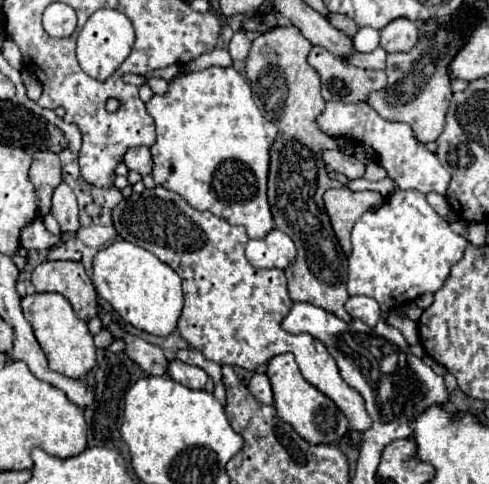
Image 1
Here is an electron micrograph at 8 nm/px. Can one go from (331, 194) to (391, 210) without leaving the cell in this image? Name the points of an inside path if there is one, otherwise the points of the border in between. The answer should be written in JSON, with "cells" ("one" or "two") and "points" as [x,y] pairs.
{"cells":"two","points":[[347,256],[352,254],[351,232],[356,221],[364,213],[381,207],[384,204],[385,198]]}

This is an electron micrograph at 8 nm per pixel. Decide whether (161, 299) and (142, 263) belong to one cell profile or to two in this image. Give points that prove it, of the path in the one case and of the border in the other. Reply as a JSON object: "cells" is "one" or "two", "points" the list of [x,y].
{"cells":"one","points":[[159,289]]}

